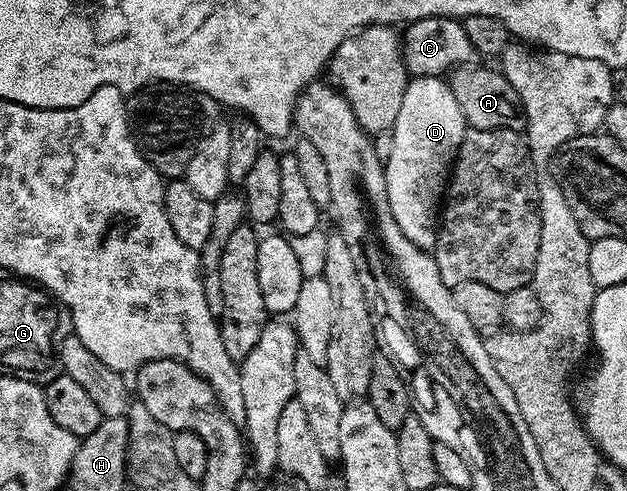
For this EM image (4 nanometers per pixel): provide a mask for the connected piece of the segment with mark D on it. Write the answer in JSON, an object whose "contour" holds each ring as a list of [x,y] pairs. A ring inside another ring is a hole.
{"contour":[[[413,77],[406,88],[406,96],[402,96],[402,109],[398,111],[398,120],[390,131],[392,147],[388,150],[388,158],[384,162],[386,176],[386,196],[390,204],[390,216],[394,216],[398,228],[402,228],[402,236],[410,240],[420,250],[431,251],[438,237],[438,211],[446,194],[450,181],[450,171],[456,160],[456,153],[464,139],[466,123],[462,116],[462,108],[458,108],[458,100],[454,100],[454,92],[448,87],[443,77]]]}

